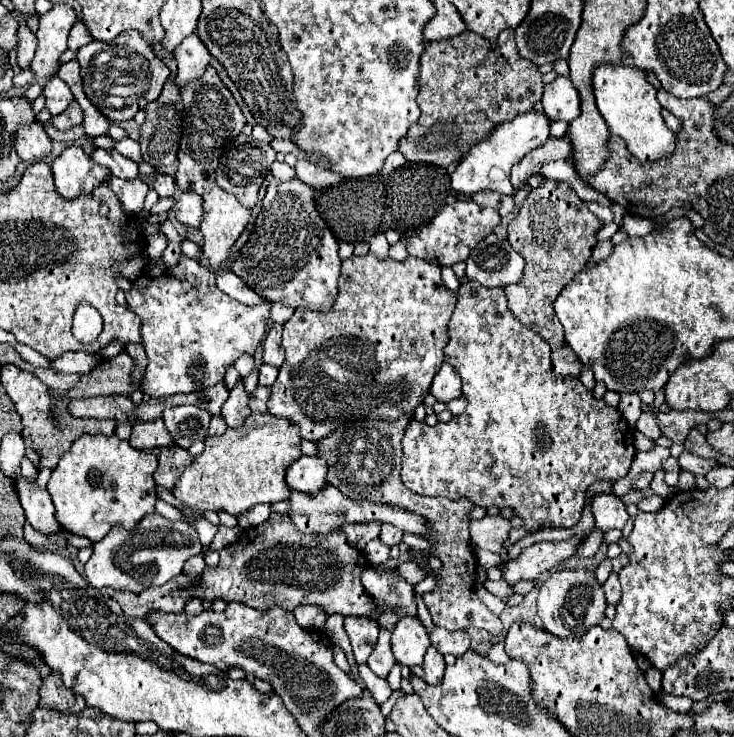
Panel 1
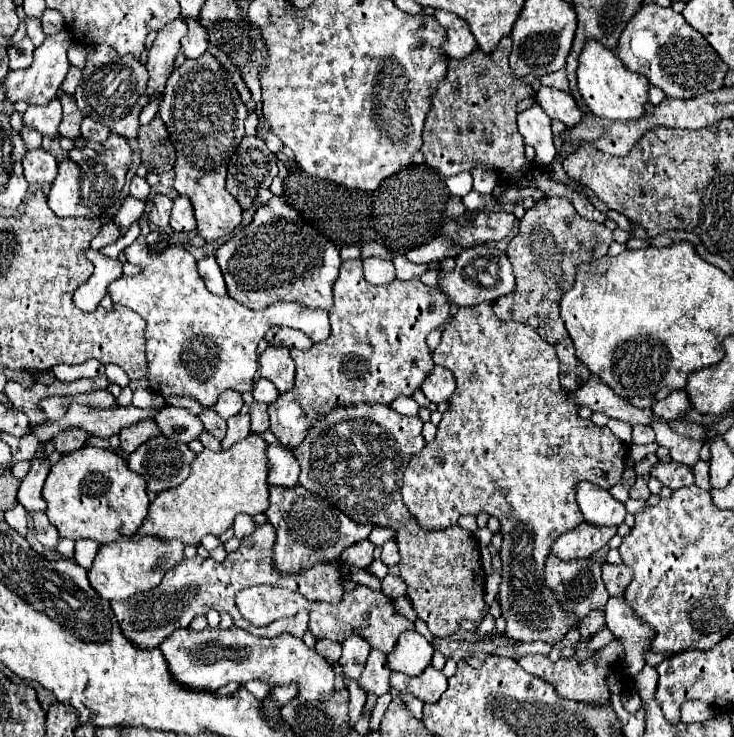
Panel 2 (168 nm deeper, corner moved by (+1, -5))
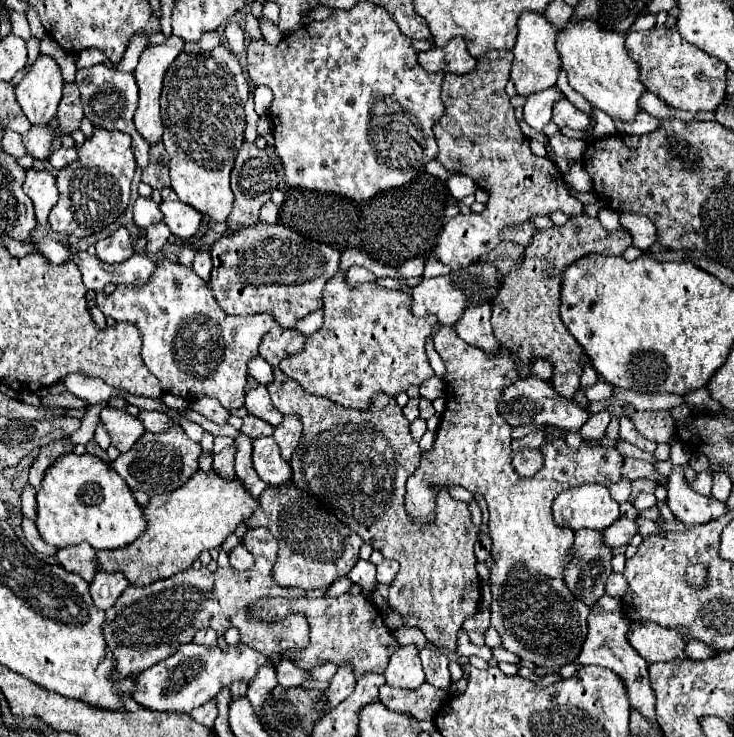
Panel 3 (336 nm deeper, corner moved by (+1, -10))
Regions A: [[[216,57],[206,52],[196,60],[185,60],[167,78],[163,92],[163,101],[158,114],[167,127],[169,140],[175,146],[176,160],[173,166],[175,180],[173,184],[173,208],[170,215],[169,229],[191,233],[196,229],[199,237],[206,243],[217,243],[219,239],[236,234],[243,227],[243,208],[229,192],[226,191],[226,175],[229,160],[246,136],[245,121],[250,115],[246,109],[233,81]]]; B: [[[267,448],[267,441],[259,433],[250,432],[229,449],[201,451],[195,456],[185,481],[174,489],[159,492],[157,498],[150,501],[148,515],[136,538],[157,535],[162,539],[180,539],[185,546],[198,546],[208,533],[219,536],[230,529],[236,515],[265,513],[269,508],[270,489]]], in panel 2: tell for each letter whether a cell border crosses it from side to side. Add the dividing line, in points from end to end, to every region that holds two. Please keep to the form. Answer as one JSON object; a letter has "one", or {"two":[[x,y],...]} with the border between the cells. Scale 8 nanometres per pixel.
{"A":{"two":[[175,195],[184,194],[190,201],[196,228]]},"B":"one"}

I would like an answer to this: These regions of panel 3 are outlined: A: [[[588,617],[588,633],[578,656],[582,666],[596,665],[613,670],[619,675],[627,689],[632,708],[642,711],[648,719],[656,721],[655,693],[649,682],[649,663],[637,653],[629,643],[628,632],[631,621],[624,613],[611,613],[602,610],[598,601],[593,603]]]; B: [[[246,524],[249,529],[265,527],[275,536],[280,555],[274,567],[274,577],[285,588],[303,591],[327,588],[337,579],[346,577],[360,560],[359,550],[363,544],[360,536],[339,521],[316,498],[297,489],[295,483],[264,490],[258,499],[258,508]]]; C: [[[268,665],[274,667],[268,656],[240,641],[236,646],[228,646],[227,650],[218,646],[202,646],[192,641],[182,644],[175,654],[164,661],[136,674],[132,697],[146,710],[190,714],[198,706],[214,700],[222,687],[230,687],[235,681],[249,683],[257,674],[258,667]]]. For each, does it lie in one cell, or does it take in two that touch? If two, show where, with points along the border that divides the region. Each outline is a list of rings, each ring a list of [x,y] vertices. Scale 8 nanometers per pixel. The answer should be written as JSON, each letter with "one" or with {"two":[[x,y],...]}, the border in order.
{"A":"one","B":"one","C":"one"}

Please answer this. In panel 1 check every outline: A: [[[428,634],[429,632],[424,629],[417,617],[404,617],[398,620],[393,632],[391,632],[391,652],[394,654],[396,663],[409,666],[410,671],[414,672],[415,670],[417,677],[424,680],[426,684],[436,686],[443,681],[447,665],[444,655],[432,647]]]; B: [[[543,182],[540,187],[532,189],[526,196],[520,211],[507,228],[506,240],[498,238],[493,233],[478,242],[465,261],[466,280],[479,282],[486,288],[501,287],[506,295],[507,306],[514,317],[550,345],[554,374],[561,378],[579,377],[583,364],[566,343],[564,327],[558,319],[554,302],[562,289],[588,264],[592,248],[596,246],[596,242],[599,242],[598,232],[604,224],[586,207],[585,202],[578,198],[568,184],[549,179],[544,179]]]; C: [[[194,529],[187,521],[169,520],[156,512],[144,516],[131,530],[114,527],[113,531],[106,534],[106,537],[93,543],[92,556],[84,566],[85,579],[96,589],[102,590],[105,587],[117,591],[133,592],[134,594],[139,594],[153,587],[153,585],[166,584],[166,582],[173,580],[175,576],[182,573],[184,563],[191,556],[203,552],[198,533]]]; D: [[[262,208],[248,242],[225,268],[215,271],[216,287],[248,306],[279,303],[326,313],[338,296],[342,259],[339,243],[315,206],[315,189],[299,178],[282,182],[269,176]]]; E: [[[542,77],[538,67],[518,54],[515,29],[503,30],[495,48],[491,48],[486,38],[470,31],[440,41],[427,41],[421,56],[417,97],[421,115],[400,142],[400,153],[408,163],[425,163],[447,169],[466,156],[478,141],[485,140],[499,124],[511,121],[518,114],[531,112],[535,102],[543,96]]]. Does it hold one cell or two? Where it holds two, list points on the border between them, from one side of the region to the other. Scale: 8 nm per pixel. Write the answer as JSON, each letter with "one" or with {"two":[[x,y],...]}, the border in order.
{"A":{"two":[[431,645],[425,650],[422,662],[418,666],[410,667]]},"B":{"two":[[507,238],[509,245],[522,257],[524,265],[522,277],[503,289]]},"C":"one","D":{"two":[[228,266],[253,291],[260,294],[266,300]]},"E":"one"}

